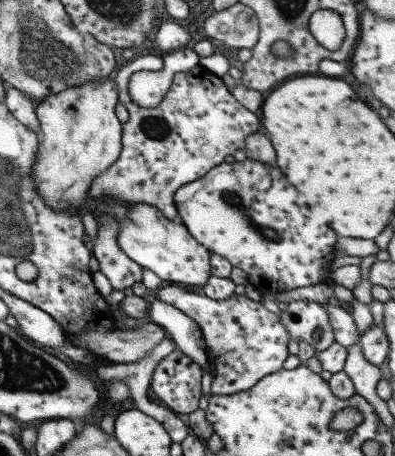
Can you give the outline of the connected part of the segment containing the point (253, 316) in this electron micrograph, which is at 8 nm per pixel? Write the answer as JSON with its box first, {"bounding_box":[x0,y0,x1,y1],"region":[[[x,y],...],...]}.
{"bounding_box":[150,284,289,395],"region":[[[179,284],[160,287],[150,296],[171,304],[198,325],[207,348],[208,365],[211,369],[210,395],[230,395],[250,389],[258,383],[258,380],[281,370],[284,359],[289,355],[286,349],[286,343],[289,340],[288,333],[280,324],[278,315],[264,308],[260,300],[255,302],[245,295],[232,293],[228,298],[215,301],[206,295],[200,296],[196,292],[188,291]]]}

